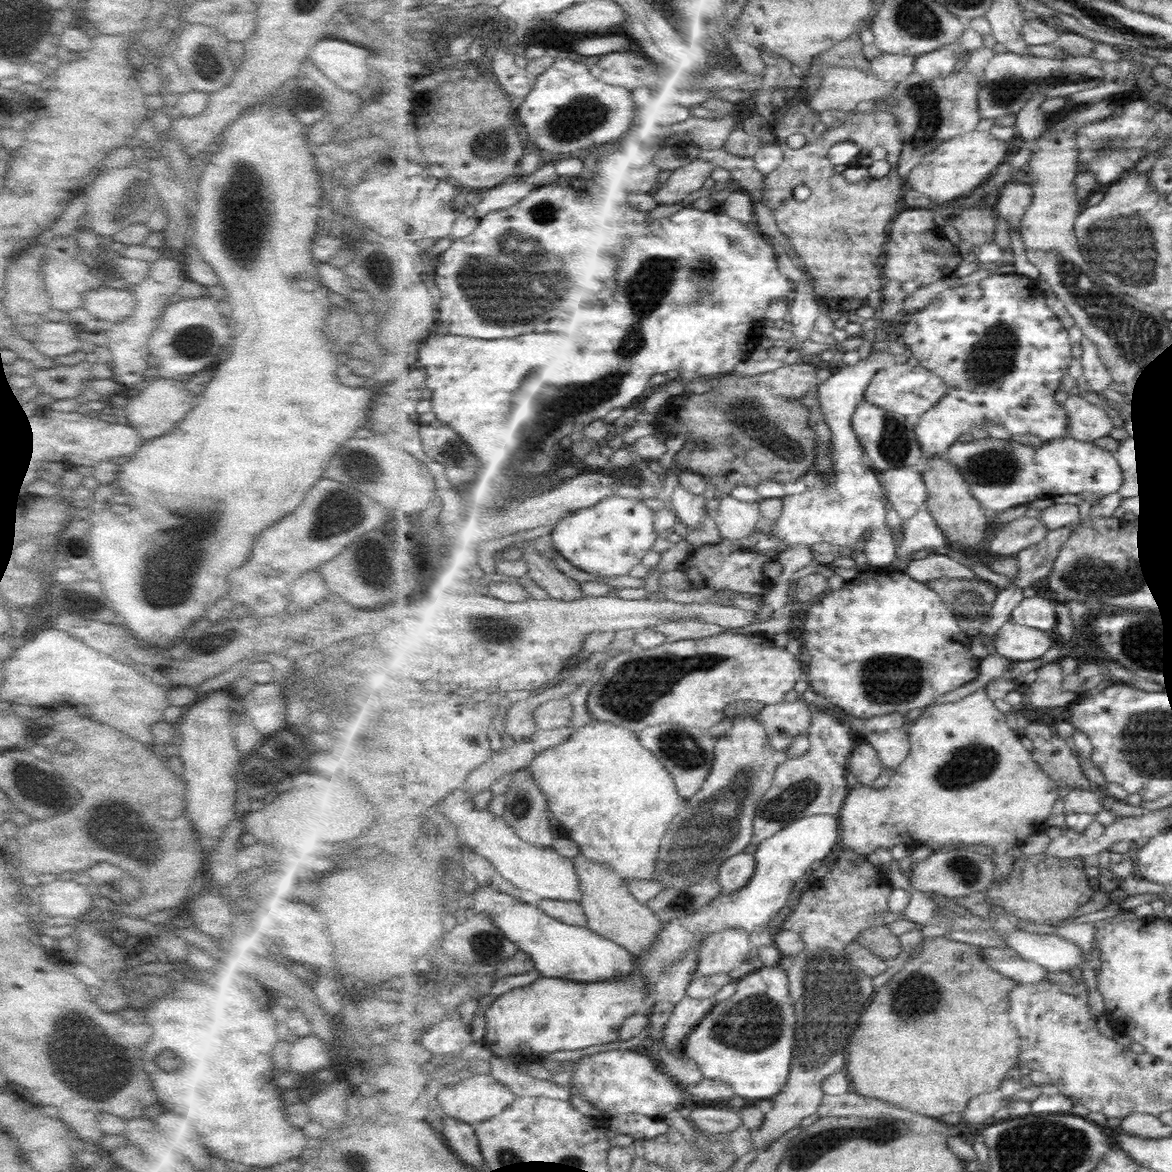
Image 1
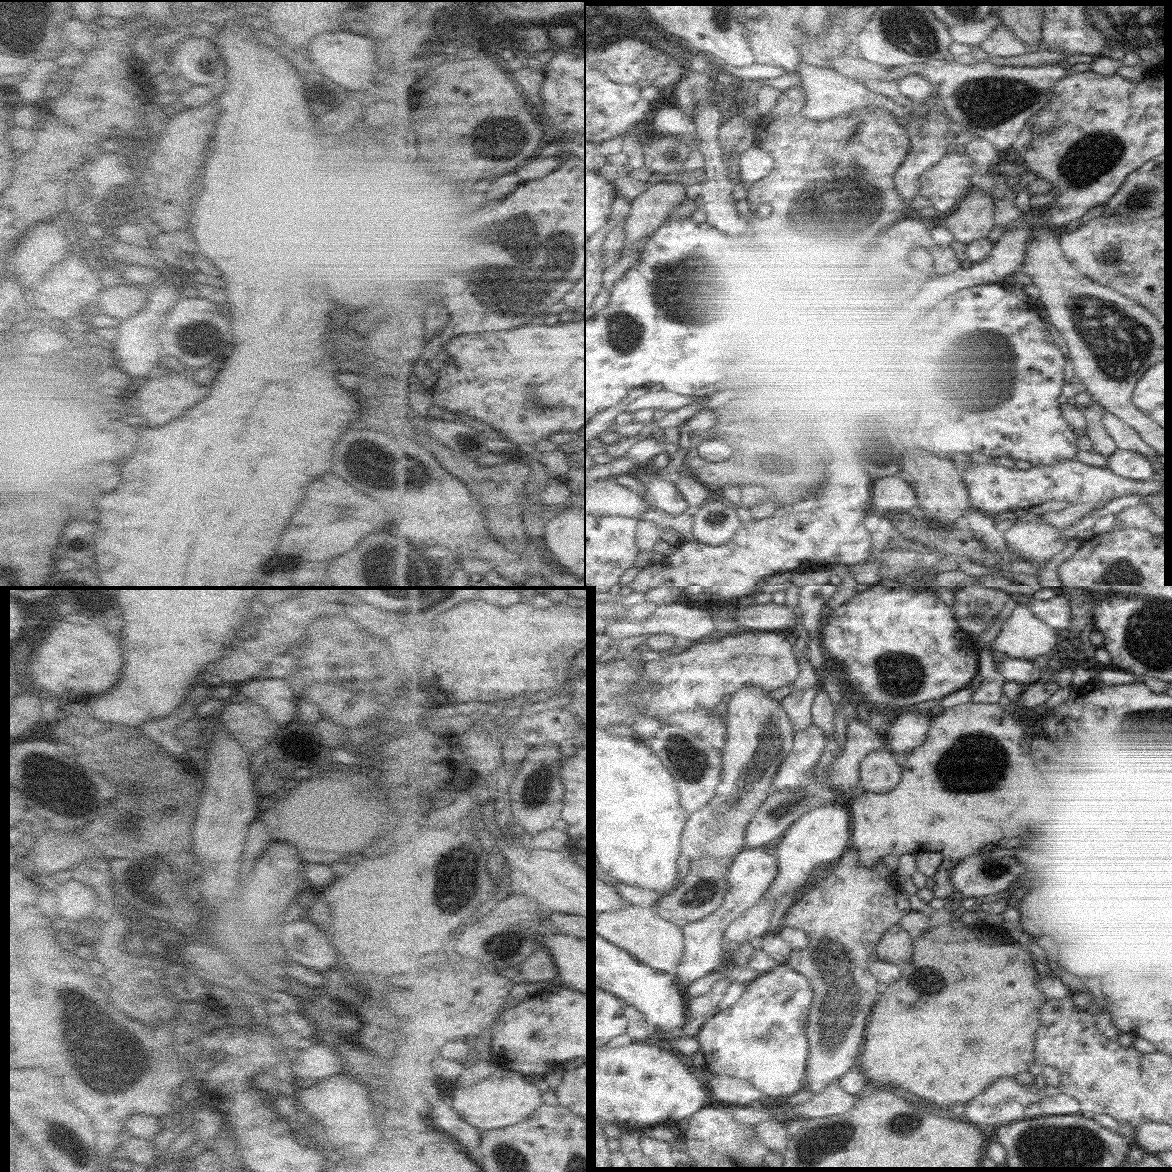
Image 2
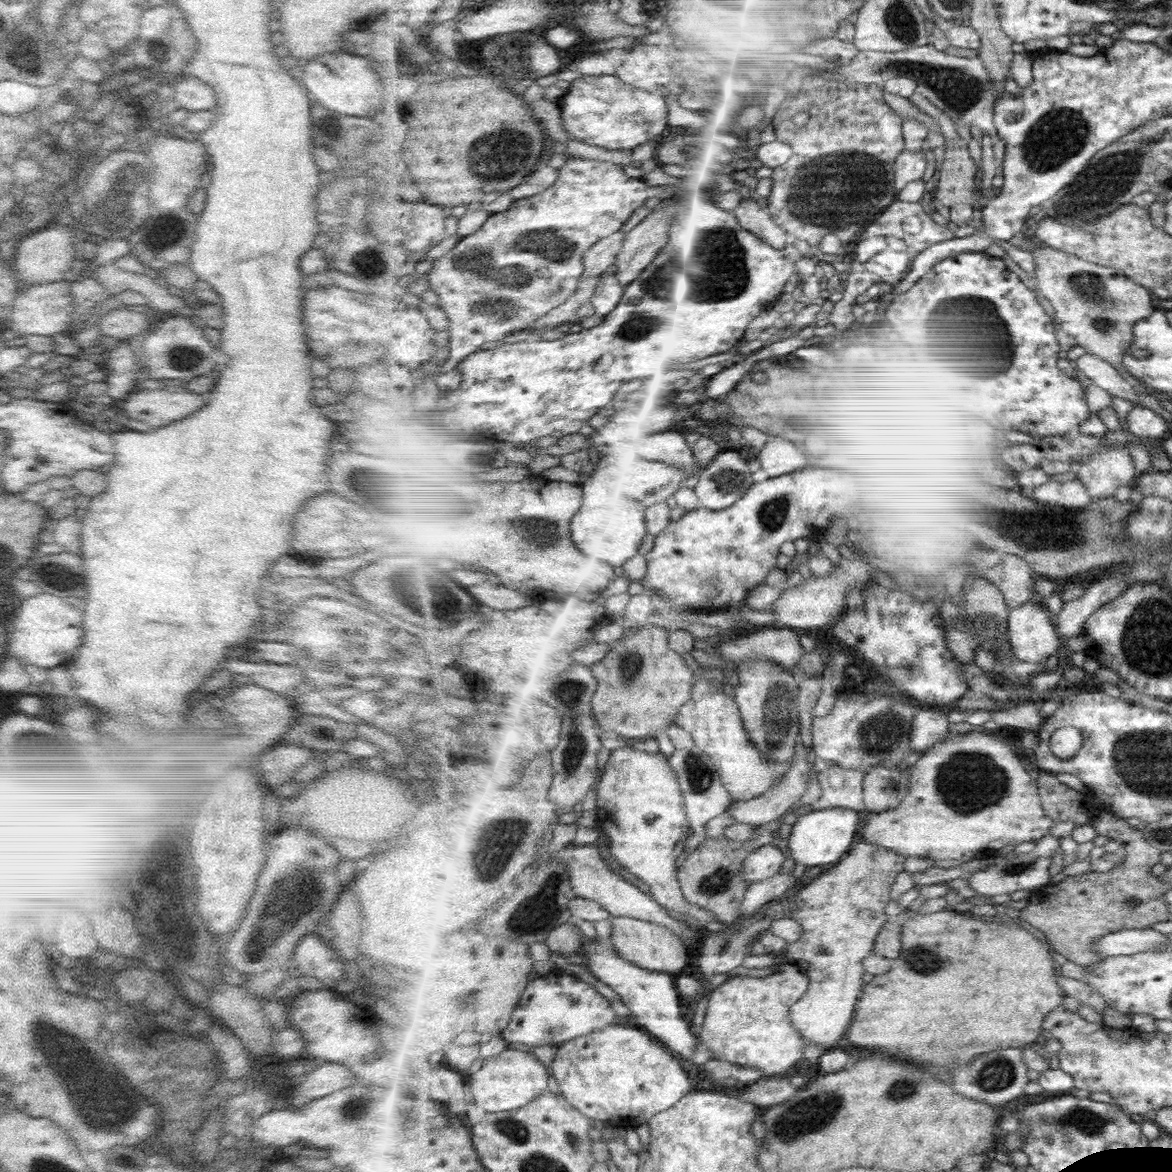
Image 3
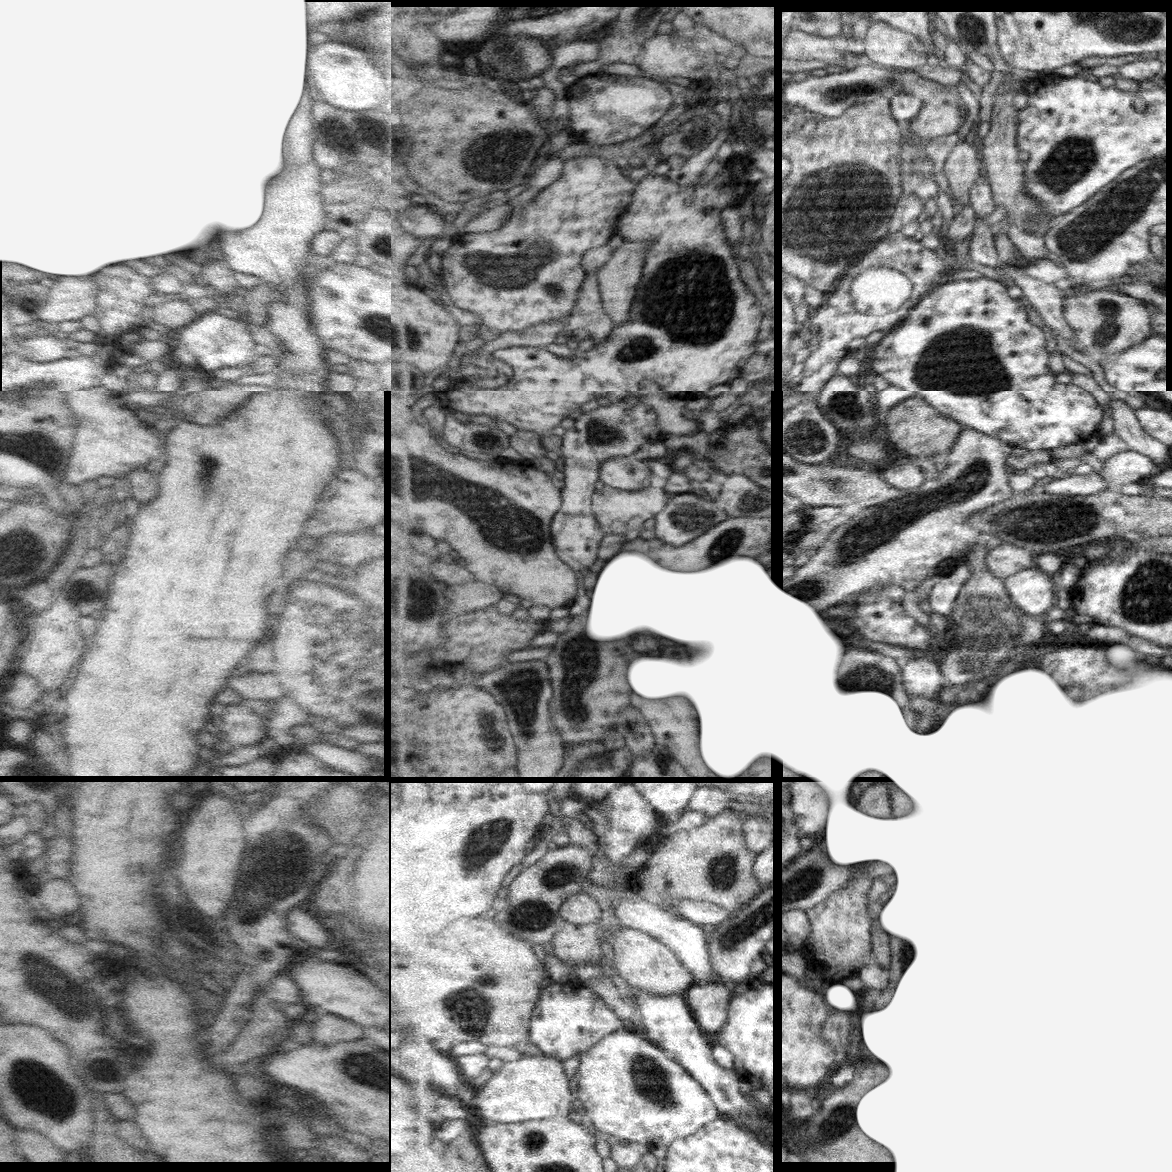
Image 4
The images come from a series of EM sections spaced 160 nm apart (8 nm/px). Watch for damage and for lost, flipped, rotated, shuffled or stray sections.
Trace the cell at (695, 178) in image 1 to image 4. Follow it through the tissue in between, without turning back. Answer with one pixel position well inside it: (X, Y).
(620, 276)

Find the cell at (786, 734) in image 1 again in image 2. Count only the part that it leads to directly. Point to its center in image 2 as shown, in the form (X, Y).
(799, 704)

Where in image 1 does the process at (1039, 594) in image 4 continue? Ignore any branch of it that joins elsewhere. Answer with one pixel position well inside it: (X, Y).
(1017, 642)

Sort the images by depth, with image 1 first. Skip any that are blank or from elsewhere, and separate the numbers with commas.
1, 2, 3, 4

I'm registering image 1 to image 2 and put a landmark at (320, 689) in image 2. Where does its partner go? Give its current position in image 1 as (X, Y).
(307, 693)

